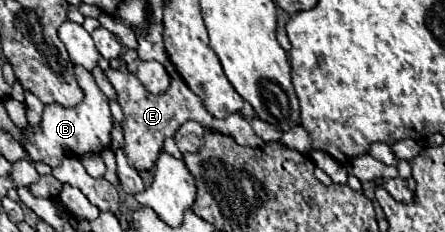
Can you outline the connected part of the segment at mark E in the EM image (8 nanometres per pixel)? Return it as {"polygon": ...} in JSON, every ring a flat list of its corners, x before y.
{"polygon":[[109,68,105,72,105,78,111,82,111,86,117,92,117,102,123,108,125,120,123,120,123,132,125,132,125,154,127,160,131,162,131,166,135,170,151,170,161,154,163,148,163,140,167,136,175,136,175,132,179,130,179,126,187,120,197,120,203,128,211,128,211,130,219,130,223,134,229,134,235,138,237,144,241,146,253,146,253,148,263,148,265,142,255,134,253,126,249,124,249,120,245,120,241,114,231,114,225,120,217,120,215,116,211,116,207,112,207,108,203,106,201,98,197,94,193,94,189,90,189,86,181,80,181,78,173,78,171,86,167,92,163,94,151,94,145,90,145,86,139,82,139,78,127,70,113,70]]}

